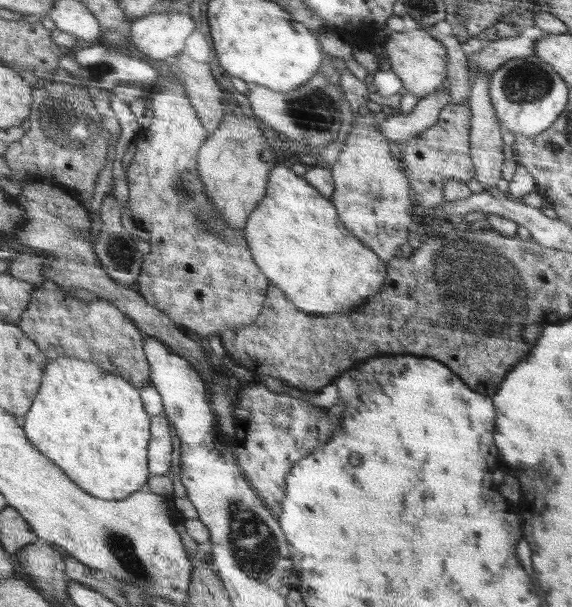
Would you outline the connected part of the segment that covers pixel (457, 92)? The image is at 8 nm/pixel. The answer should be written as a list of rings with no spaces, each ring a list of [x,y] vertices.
[[[415,20],[412,21],[412,26],[424,28],[430,35],[433,35],[439,42],[446,47],[446,82],[445,84],[450,89],[451,103],[468,102],[472,83],[470,82],[470,72],[468,71],[468,59],[465,52],[459,46],[455,35],[443,36],[439,34],[433,25],[419,26]]]

